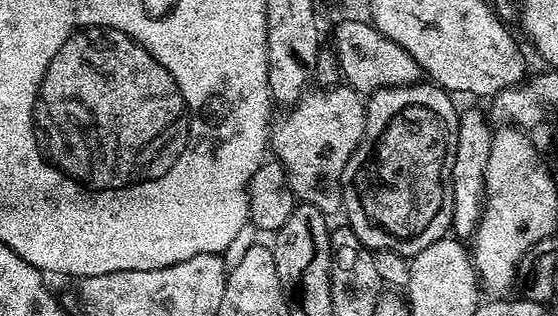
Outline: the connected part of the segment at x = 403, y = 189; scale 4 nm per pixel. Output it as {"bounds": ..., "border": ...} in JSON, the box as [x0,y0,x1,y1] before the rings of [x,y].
{"bounds":[341,82,460,258],"border":[[[434,82],[379,88],[370,93],[365,104],[363,140],[357,150],[353,150],[341,174],[342,211],[347,212],[346,223],[366,248],[375,252],[395,251],[401,257],[412,258],[448,235],[453,218],[451,171],[457,150],[460,114],[460,109],[455,108],[451,100],[454,99]]]}

